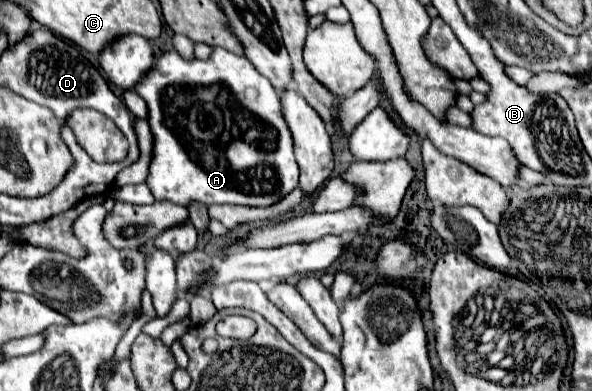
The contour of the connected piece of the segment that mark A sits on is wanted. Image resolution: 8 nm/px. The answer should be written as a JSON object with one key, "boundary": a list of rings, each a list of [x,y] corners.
{"boundary":[[[215,47],[213,53],[209,55],[209,59],[187,61],[177,51],[169,51],[169,53],[161,55],[157,59],[157,65],[153,67],[153,71],[149,71],[141,79],[141,83],[135,87],[135,91],[147,103],[149,125],[151,125],[151,131],[153,131],[153,137],[155,137],[155,153],[153,153],[149,177],[145,181],[147,187],[151,189],[151,193],[155,195],[155,199],[171,201],[171,203],[183,205],[183,207],[189,207],[191,203],[201,203],[201,205],[231,203],[231,205],[245,205],[245,207],[269,207],[269,205],[279,203],[285,195],[289,195],[297,187],[299,167],[297,167],[295,155],[293,155],[293,137],[291,137],[291,131],[289,131],[287,121],[283,117],[281,95],[271,87],[271,83],[267,83],[267,79],[263,79],[263,75],[259,75],[259,71],[255,71],[255,67],[251,67],[251,61],[247,57],[231,55],[229,51],[223,51],[221,47]]]}

